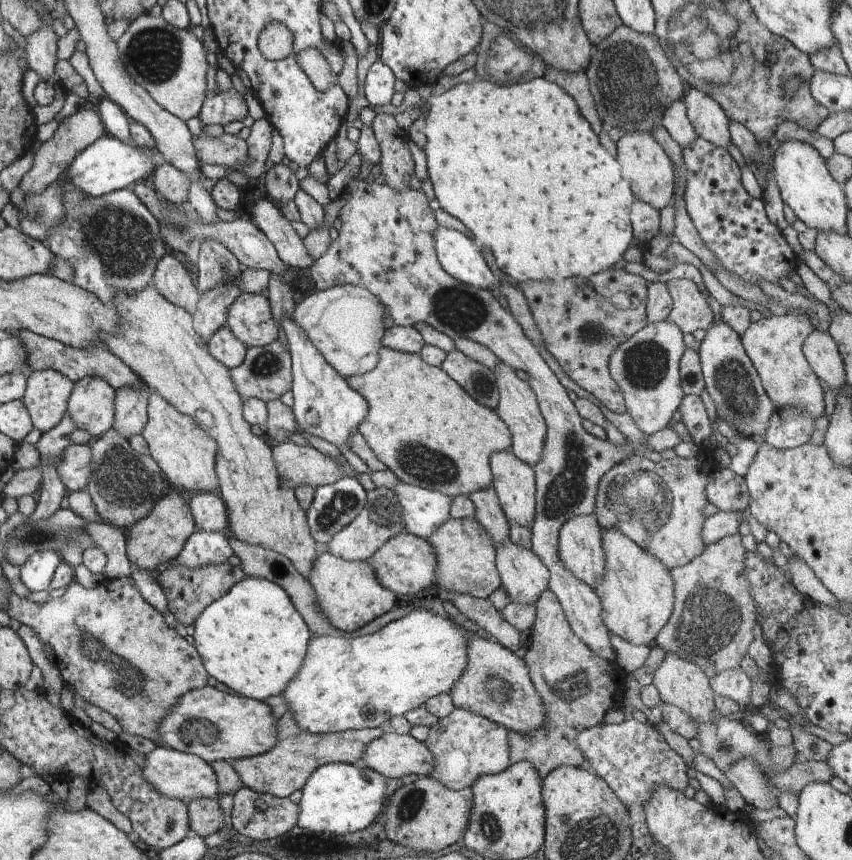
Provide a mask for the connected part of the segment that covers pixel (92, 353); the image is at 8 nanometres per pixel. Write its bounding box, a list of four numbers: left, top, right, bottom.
[13,329,152,440]

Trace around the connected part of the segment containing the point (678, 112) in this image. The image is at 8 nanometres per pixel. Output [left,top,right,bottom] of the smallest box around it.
[659,99,697,150]

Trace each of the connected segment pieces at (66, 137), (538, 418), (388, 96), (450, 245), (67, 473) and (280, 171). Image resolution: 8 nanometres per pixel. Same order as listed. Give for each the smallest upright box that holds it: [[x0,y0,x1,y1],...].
[[19,105,105,195],[494,365,547,466],[363,58,401,107],[433,226,495,290],[55,443,92,491],[264,163,299,202]]

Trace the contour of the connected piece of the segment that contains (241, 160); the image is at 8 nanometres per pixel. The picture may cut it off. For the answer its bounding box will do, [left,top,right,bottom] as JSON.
[194,132,248,168]

